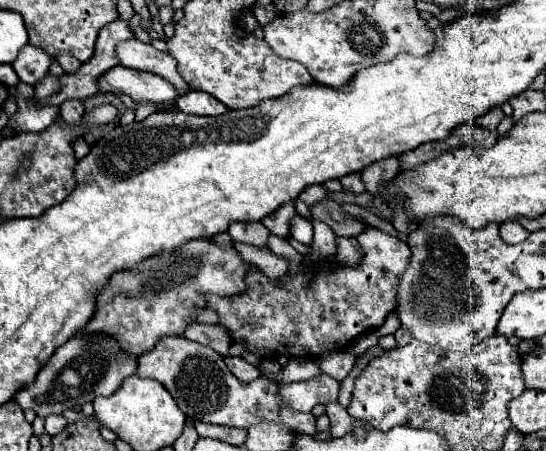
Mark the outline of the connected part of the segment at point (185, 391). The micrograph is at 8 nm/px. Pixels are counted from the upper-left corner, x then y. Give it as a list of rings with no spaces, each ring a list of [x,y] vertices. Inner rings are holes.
[[[167,336],[167,338],[161,338],[149,352],[141,354],[139,356],[139,368],[137,368],[137,376],[141,378],[153,378],[157,382],[161,382],[165,386],[165,390],[173,396],[173,400],[177,402],[179,410],[191,418],[191,420],[201,420],[201,422],[209,422],[209,424],[219,424],[219,426],[233,426],[233,428],[249,428],[253,424],[259,424],[259,422],[283,422],[285,426],[289,426],[291,430],[295,432],[301,432],[301,434],[315,434],[315,416],[313,414],[303,414],[303,412],[295,412],[295,410],[289,410],[285,406],[281,406],[277,402],[277,384],[269,382],[265,376],[245,384],[245,382],[239,382],[231,372],[229,368],[225,366],[225,360],[221,354],[217,354],[215,350],[211,350],[209,346],[203,346],[203,344],[197,344],[197,342],[191,342],[183,336]]]

